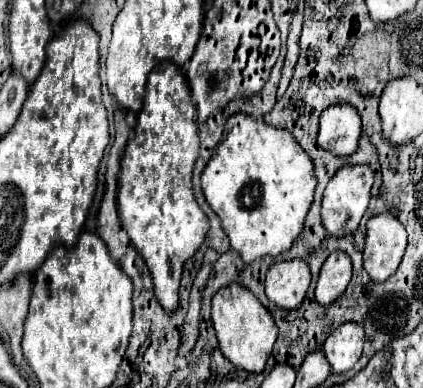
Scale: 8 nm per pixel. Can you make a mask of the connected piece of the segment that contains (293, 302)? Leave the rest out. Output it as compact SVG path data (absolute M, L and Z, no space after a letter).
M287 260L269 268L265 294L277 308L289 312L303 304L309 282L309 266L303 260Z

